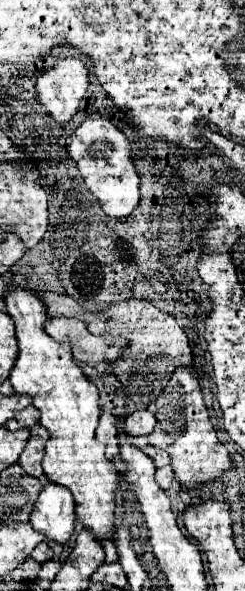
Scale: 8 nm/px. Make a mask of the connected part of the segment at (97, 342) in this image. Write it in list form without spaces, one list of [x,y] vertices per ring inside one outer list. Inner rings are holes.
[[[69,317],[47,319],[45,331],[55,341],[69,343],[75,361],[97,361],[97,357],[105,357],[109,361],[115,361],[117,357],[121,357],[121,353],[127,345],[125,341],[109,345],[103,337],[91,335],[83,321],[69,319]]]

